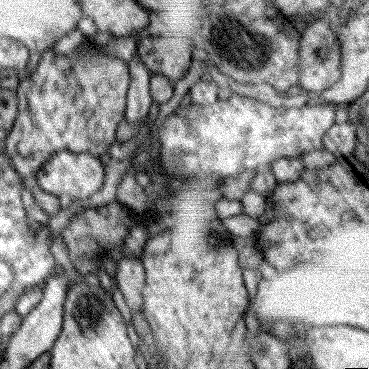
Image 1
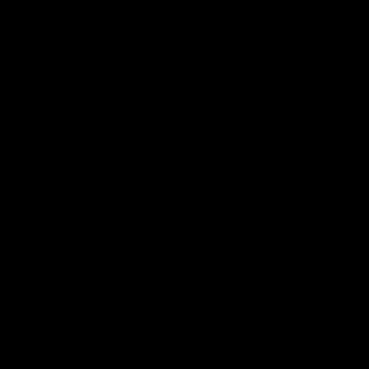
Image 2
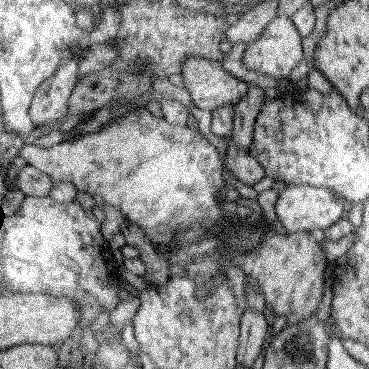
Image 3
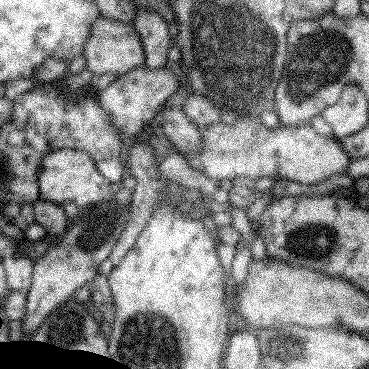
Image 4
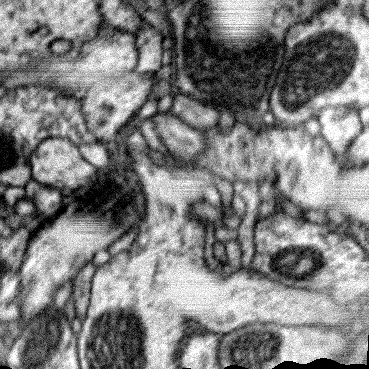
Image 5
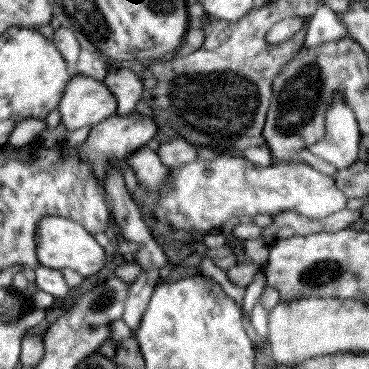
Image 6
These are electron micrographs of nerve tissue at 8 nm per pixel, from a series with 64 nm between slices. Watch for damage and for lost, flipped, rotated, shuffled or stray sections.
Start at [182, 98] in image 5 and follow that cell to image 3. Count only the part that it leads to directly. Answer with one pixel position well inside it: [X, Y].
[175, 113]

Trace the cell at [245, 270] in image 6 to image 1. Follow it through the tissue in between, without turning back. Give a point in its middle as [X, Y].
[244, 226]

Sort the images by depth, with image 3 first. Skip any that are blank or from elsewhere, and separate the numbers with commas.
3, 1, 6, 4, 5

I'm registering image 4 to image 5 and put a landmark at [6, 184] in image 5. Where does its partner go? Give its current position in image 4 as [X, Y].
[13, 207]

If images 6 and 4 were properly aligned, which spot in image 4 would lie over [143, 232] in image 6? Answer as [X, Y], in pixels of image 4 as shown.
[152, 162]

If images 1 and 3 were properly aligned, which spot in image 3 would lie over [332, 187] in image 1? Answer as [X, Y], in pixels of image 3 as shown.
[47, 222]

